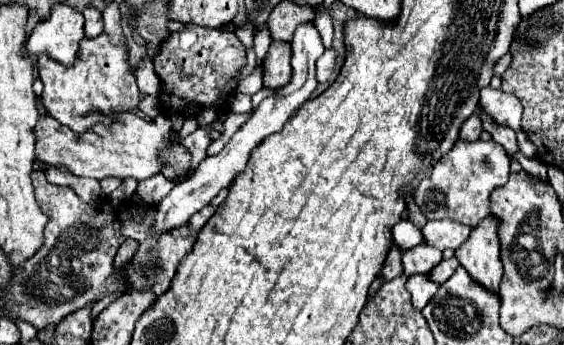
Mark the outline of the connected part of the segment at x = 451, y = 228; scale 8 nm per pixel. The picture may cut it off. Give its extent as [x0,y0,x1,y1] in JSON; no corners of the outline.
[422,219,470,251]

